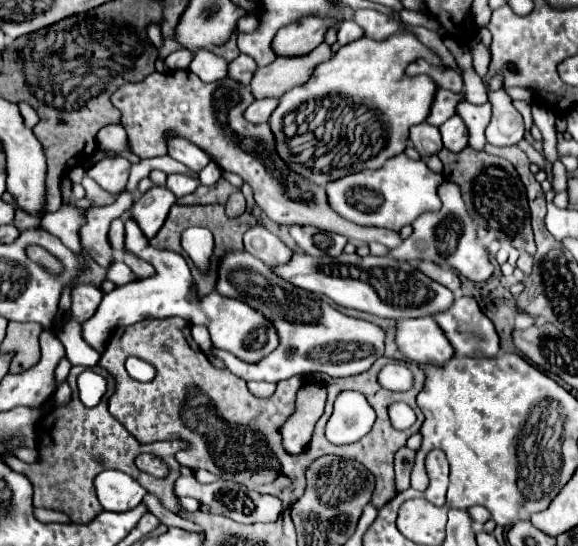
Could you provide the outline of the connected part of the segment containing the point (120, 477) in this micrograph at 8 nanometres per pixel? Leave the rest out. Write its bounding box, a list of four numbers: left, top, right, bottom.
[95,469,147,511]

